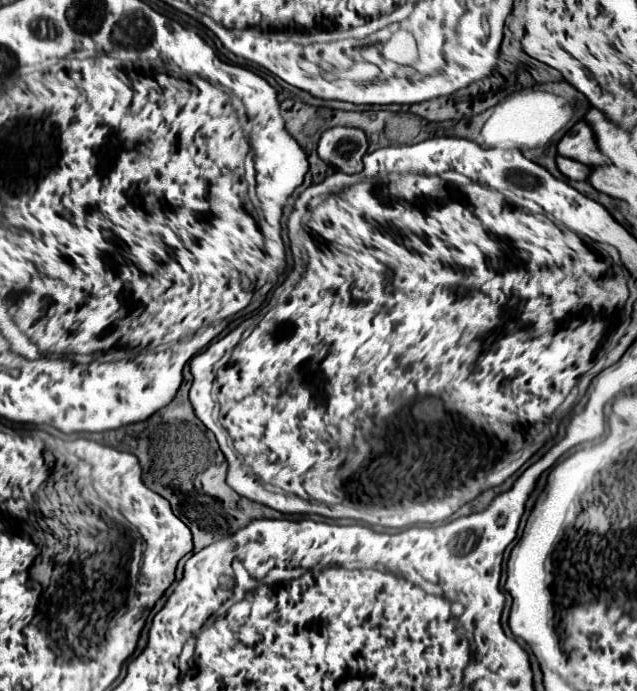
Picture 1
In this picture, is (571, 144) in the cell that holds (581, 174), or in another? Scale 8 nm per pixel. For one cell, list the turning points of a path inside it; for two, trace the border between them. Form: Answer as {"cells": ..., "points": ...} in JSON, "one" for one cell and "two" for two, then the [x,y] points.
{"cells":"two","points":[[557,154],[567,158],[572,158],[573,160],[577,160],[577,162],[581,162],[581,164],[586,164],[590,167]]}

